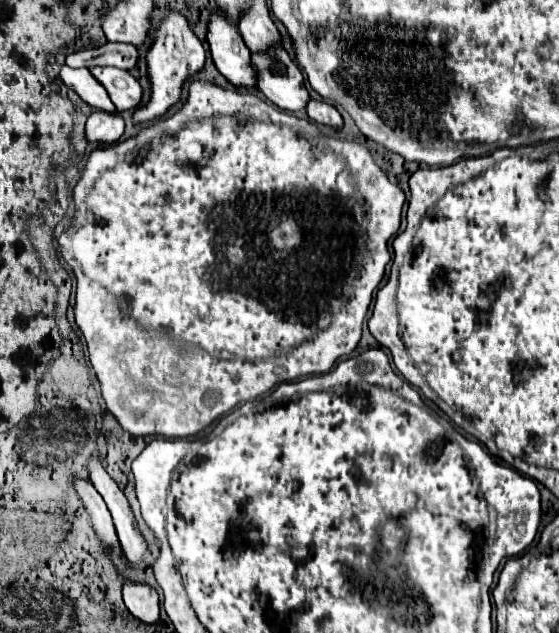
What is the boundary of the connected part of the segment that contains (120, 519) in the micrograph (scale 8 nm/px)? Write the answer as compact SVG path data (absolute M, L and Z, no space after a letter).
M96 454L90 458L88 468L90 468L90 480L92 480L94 488L102 494L102 498L104 498L104 502L112 514L112 520L114 520L114 526L116 526L116 532L118 532L118 538L120 538L120 544L122 544L126 558L130 562L138 564L142 554L146 552L146 542L144 542L144 538L136 526L134 514L130 510L130 504L128 504L124 492L104 472Z

